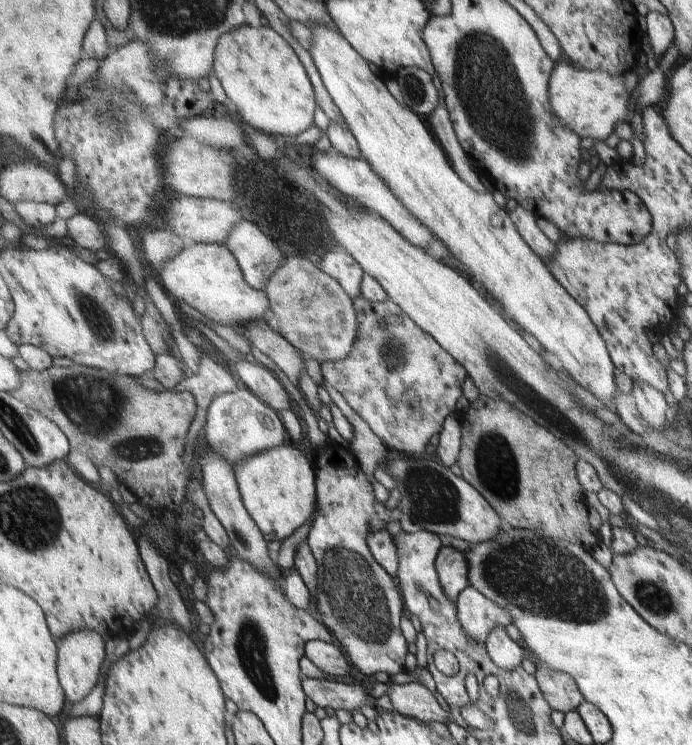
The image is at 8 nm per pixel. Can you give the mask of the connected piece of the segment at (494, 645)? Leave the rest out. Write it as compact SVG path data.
M505 626L493 628L485 643L488 653L501 668L514 669L523 662L524 648L509 636Z

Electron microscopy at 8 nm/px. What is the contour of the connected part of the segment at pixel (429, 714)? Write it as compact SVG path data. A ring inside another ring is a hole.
M417 682L408 684L389 683L389 698L394 710L422 723L441 722L447 724L452 720L450 711L439 704L434 694Z

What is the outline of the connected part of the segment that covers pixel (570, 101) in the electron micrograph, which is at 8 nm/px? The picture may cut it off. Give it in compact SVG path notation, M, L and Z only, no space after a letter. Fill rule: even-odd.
M560 62L557 63L552 74L550 95L552 96L552 105L556 115L564 125L580 134L580 138L591 137L601 141L607 140L615 132L619 122L629 122L633 115L633 111L627 105L627 102L631 100L631 91L625 86L625 75L623 73L612 75L609 71L601 69L589 70L573 66L573 64L568 64L567 62Z

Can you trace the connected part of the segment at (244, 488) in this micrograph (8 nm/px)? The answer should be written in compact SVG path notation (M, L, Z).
M290 442L240 461L236 466L236 479L245 506L267 541L282 542L297 528L314 520L318 504L316 472L313 462L299 452L295 443Z

